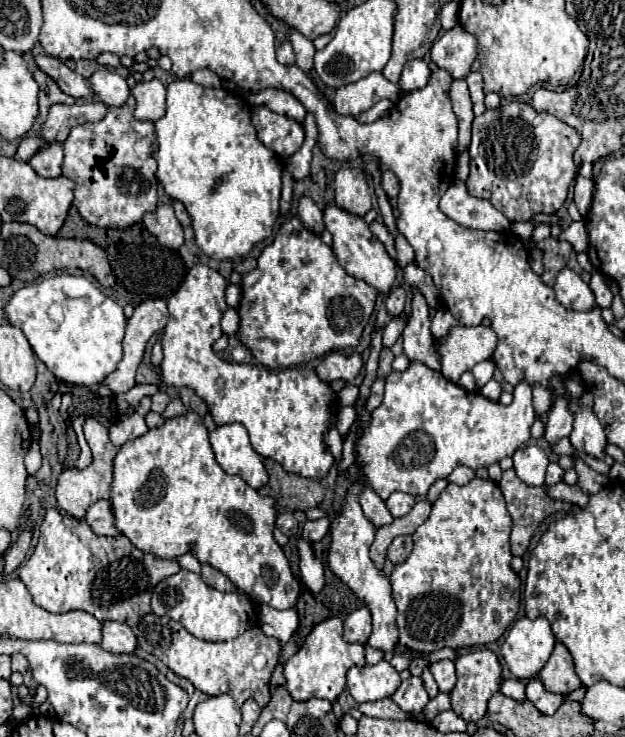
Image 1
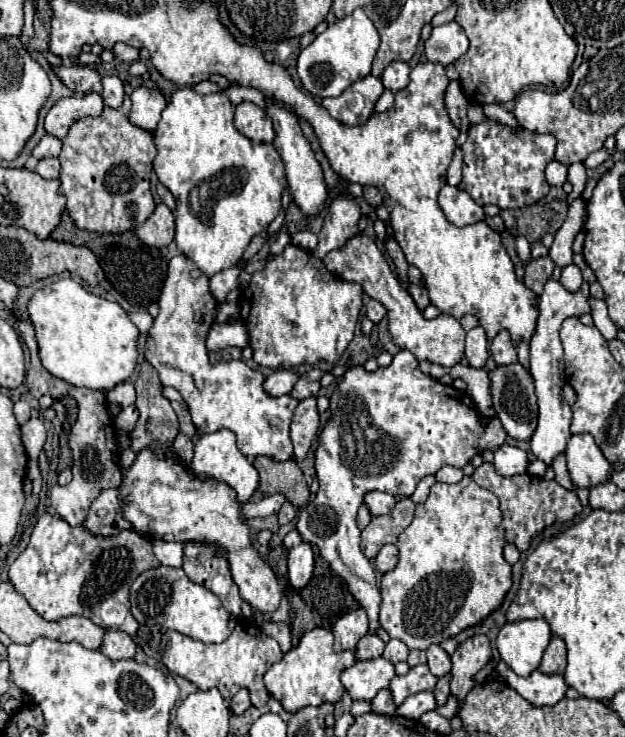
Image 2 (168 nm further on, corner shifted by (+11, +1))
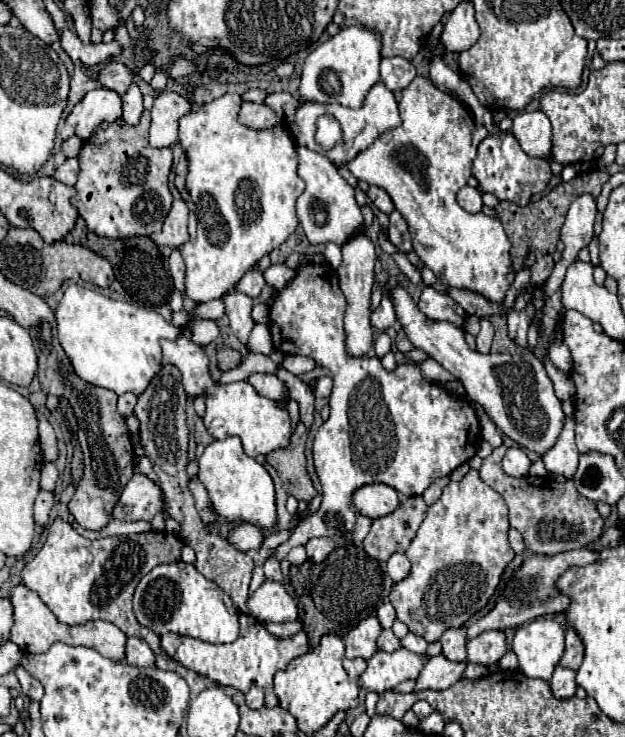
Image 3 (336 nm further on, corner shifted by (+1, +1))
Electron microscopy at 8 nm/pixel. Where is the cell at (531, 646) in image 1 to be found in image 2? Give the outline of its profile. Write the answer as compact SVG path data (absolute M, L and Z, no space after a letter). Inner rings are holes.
M543 618L507 622L497 634L497 650L501 660L519 676L537 670L541 656L551 640L549 622Z

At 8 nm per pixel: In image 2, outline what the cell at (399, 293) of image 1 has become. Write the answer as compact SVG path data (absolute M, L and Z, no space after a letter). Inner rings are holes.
M369 300L369 304L367 304L367 318L369 318L373 324L377 324L385 314L387 314L387 310L385 310L385 306L383 306L381 302Z

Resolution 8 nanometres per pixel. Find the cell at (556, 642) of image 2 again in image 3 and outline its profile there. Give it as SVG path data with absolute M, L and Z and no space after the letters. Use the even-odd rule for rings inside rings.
M567 628L565 630L565 654L559 664L573 668L573 670L579 670L579 666L583 662L583 654L585 654L583 640L579 638L579 634L573 628Z

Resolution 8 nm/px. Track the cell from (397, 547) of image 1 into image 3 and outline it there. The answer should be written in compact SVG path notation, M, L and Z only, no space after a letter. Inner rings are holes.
M395 554L387 562L387 572L393 578L393 582L401 582L403 578L407 578L409 570L411 570L411 564L405 554Z

